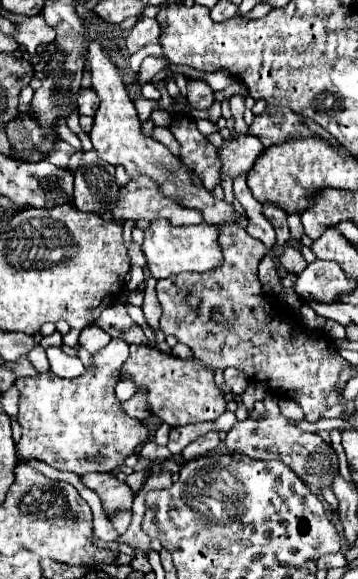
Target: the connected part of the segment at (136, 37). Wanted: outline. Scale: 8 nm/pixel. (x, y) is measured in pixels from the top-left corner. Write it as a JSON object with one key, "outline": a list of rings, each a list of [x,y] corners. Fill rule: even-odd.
{"outline":[[[143,17],[137,21],[137,25],[127,33],[127,39],[125,39],[125,45],[129,49],[129,53],[137,53],[139,49],[143,49],[147,43],[151,41],[157,41],[161,35],[159,31],[159,23],[155,19],[149,19],[149,17]]]}

